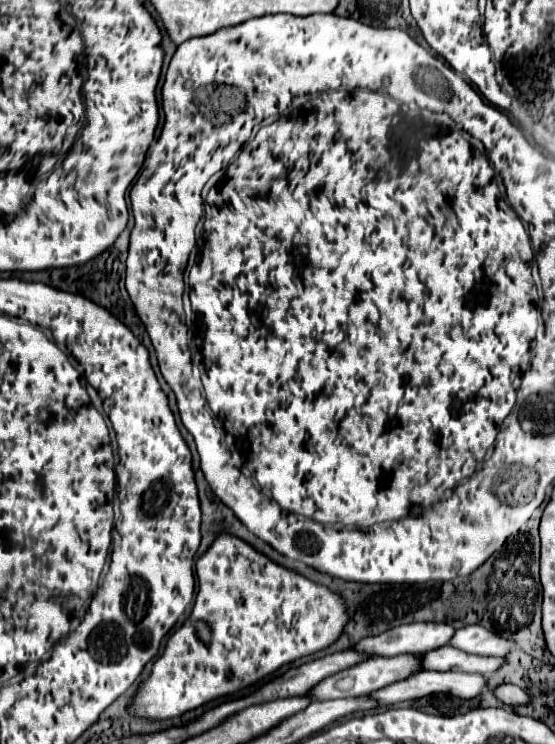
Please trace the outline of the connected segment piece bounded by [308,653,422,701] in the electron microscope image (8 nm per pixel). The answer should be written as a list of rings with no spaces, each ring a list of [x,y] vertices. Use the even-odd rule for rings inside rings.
[[[402,653],[396,657],[372,657],[352,669],[346,669],[344,673],[336,673],[334,677],[324,679],[322,683],[318,683],[314,689],[308,691],[308,695],[314,701],[328,701],[328,699],[344,699],[344,697],[358,697],[358,695],[370,695],[382,687],[388,687],[396,681],[404,681],[408,679],[412,673],[422,669],[422,655],[414,655],[414,653]]]

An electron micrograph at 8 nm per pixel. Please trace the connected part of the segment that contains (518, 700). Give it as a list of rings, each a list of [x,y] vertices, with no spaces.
[[[500,685],[500,687],[496,687],[496,691],[494,691],[494,695],[502,701],[502,703],[506,703],[506,705],[510,705],[510,707],[520,707],[520,705],[528,705],[530,701],[528,701],[528,693],[524,693],[520,687],[516,687],[516,685]]]

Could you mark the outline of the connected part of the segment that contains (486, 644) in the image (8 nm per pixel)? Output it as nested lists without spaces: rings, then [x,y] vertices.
[[[468,625],[456,631],[456,635],[452,637],[450,645],[464,649],[468,653],[476,653],[476,655],[492,655],[492,657],[506,657],[510,653],[510,649],[514,647],[512,641],[498,637],[496,633],[488,631],[482,625]]]

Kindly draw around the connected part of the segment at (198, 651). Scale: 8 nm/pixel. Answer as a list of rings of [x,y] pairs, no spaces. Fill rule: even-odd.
[[[218,533],[210,549],[196,561],[196,577],[198,595],[192,613],[170,635],[164,653],[134,693],[128,705],[130,717],[166,721],[250,687],[282,665],[336,643],[350,617],[342,595],[274,563],[228,533]],[[192,621],[204,621],[212,629],[208,647],[198,641]]]

